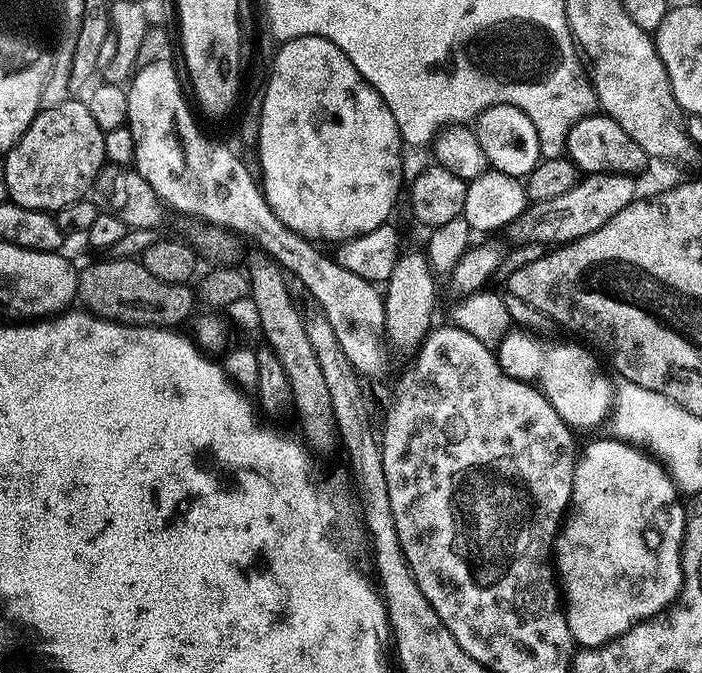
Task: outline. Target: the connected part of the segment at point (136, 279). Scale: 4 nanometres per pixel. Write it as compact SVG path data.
M136 258L107 259L79 273L80 296L87 311L120 324L147 324L153 328L170 329L180 326L188 315L191 317L197 311L198 297L188 284L162 282L162 278L154 278L154 274L150 274L144 263Z

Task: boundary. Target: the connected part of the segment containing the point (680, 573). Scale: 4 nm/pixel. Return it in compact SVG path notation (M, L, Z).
M615 438L609 440L596 440L593 444L583 445L579 453L576 469L574 470L574 486L572 487L572 502L556 534L554 545L554 568L558 573L558 584L562 589L562 600L566 605L566 615L570 634L581 649L601 648L612 640L629 632L636 624L650 620L653 616L660 615L680 595L680 588L684 585L684 529L686 527L686 511L680 505L682 499L672 473L655 455L641 450L637 445Z

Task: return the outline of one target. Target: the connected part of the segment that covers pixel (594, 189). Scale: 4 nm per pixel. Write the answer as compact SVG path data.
M593 172L577 179L574 190L566 190L566 194L558 198L550 198L550 202L532 204L524 212L522 224L529 241L545 246L563 246L578 241L606 226L618 210L626 210L633 200L637 199L637 181L631 176L624 176L620 172Z

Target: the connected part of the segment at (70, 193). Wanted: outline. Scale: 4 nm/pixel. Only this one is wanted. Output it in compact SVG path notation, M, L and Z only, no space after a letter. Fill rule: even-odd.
M71 98L53 109L41 108L34 122L30 122L22 138L7 152L2 162L6 166L8 199L13 204L55 214L62 206L70 206L70 202L85 199L89 195L94 178L106 163L104 132L98 122L94 122L87 103L80 98Z

